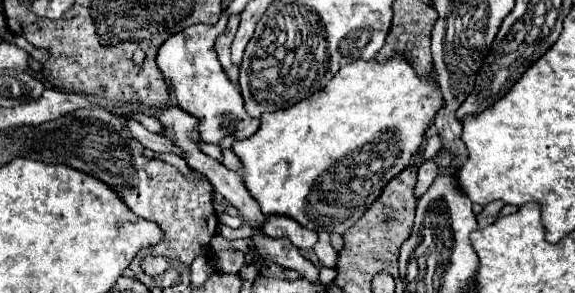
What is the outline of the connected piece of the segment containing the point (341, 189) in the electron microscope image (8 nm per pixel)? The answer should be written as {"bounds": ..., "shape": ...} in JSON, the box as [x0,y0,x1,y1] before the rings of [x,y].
{"bounds":[233,55,443,233],"shape":[[[395,55],[393,59],[387,59],[385,63],[359,59],[355,63],[347,63],[345,67],[341,67],[341,71],[321,91],[317,91],[315,95],[303,99],[301,103],[297,103],[297,105],[289,107],[289,109],[281,109],[281,111],[263,115],[259,131],[253,137],[245,139],[245,141],[235,141],[233,143],[233,151],[243,163],[243,181],[247,185],[247,189],[251,191],[251,195],[255,197],[255,201],[261,205],[261,211],[263,211],[265,217],[281,213],[281,215],[293,217],[297,223],[301,223],[303,227],[307,227],[311,231],[323,231],[325,229],[329,233],[345,233],[349,227],[355,225],[355,221],[363,215],[363,211],[375,203],[375,199],[383,193],[385,185],[395,175],[399,175],[399,171],[403,171],[403,169],[407,169],[411,165],[413,157],[417,155],[419,147],[425,141],[425,133],[431,127],[439,107],[443,107],[443,95],[441,95],[439,85],[435,83],[435,75],[431,73],[431,79],[415,75],[415,69],[411,67],[411,63],[407,61],[405,55]]]}

